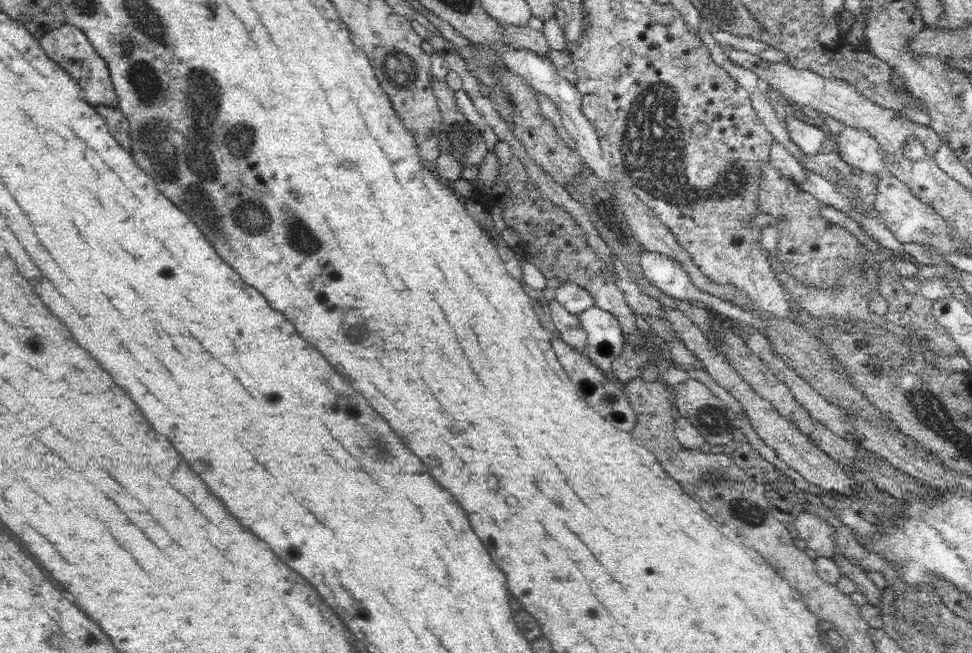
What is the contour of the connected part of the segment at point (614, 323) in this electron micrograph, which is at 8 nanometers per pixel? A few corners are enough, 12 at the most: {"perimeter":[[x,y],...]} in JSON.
{"perimeter":[[598,306],[577,317],[584,353],[606,376],[625,342],[620,322]]}

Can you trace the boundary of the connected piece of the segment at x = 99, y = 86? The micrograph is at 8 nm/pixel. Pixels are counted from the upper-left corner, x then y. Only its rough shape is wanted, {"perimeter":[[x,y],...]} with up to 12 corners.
{"perimeter":[[65,22],[39,41],[85,92],[118,107],[106,61]]}

